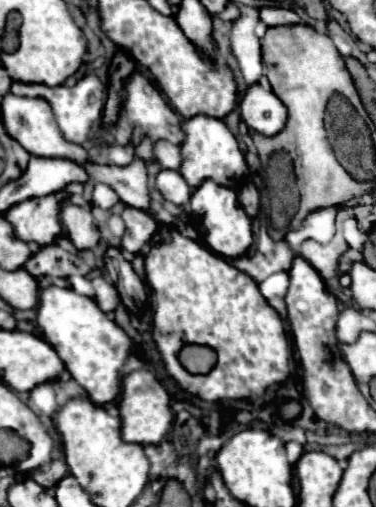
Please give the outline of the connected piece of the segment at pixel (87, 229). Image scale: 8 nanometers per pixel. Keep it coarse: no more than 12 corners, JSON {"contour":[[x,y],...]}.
{"contour":[[63,202],[61,222],[75,248],[99,242],[95,218],[83,206]]}

